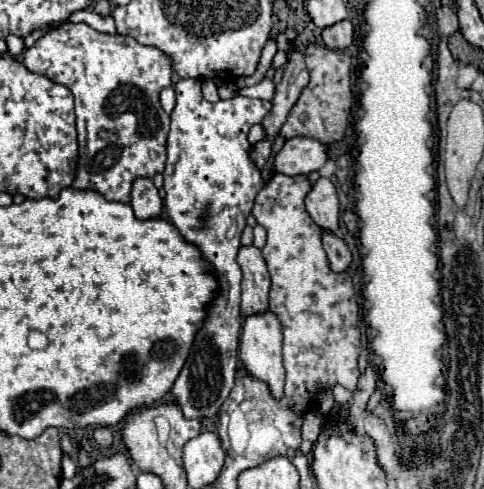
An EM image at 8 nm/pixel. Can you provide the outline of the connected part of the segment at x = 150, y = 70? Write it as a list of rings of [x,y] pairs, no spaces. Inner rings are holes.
[[[62,23],[60,27],[42,35],[32,49],[24,53],[24,65],[28,71],[48,77],[54,83],[60,83],[70,89],[74,95],[74,105],[82,109],[88,129],[88,143],[82,153],[84,159],[78,159],[76,179],[72,187],[76,189],[94,189],[102,193],[108,201],[130,201],[132,183],[136,177],[154,177],[164,171],[166,163],[166,135],[170,117],[160,107],[158,93],[172,85],[172,61],[156,47],[140,45],[132,37],[108,35],[94,31],[86,23]],[[100,131],[108,131],[106,137],[100,137]]]

